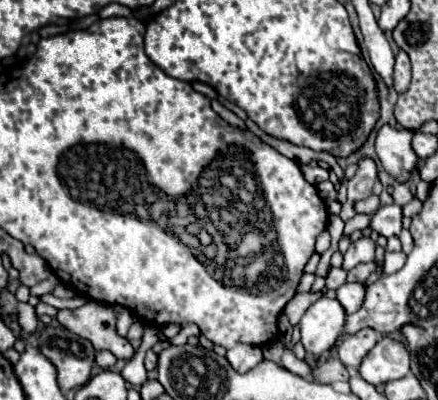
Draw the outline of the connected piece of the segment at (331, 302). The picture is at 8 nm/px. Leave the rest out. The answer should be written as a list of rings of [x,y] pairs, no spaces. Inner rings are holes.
[[[318,298],[300,320],[302,346],[312,356],[326,354],[342,334],[346,314],[336,298]]]

